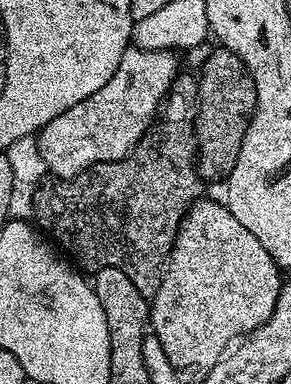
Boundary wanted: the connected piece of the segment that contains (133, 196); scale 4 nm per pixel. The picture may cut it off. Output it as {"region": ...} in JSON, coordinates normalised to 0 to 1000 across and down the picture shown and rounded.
{"region":[[[608,188],[536,313],[509,336],[509,349],[440,406],[423,409],[416,419],[368,419],[330,430],[299,451],[271,451],[261,461],[155,469],[124,484],[117,508],[120,583],[210,651],[237,648],[289,685],[313,669],[344,669],[344,693],[436,701],[440,724],[460,737],[460,747],[474,747],[481,771],[498,779],[522,776],[543,758],[632,563],[653,536],[694,513],[694,464],[674,438],[674,286],[687,268],[687,214],[670,188],[639,188],[653,190]]]}

